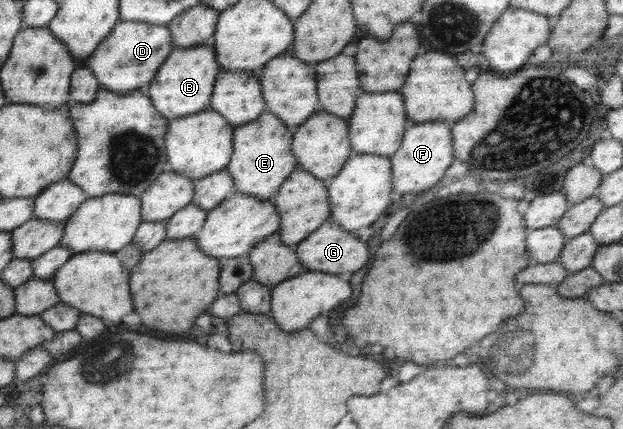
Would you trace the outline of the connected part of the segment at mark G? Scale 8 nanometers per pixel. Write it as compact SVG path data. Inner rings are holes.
M329 218L319 228L310 233L296 248L297 256L302 266L308 271L318 271L328 274L344 274L344 272L356 272L368 262L368 246L360 242L354 234L343 230L341 226Z

